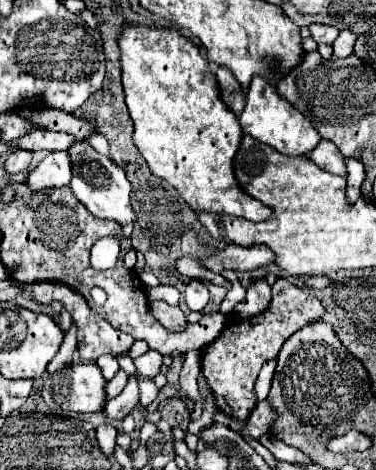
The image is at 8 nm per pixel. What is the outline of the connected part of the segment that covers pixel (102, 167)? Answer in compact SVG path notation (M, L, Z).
M77 140L67 150L67 154L71 158L71 172L73 172L67 186L71 188L75 198L97 218L113 218L119 224L133 224L135 222L135 212L129 204L131 184L125 176L123 168L119 168L107 156L101 156L99 152L95 152L87 142Z

